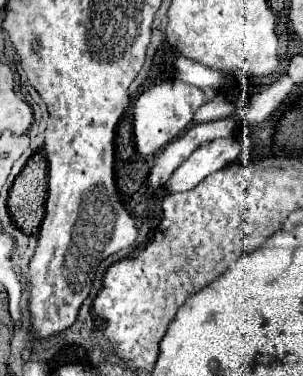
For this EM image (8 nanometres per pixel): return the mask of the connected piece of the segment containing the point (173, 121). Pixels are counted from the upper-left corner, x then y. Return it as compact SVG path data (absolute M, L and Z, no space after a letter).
M164 81L160 85L148 87L134 103L134 147L140 157L154 155L170 141L174 141L190 123L196 109L204 103L204 93L194 85L184 85L182 81Z

